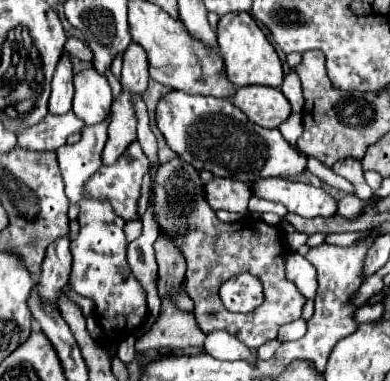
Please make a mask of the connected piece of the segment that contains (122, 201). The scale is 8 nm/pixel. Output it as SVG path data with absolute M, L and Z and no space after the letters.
M136 140L134 144L130 144L126 148L126 152L110 166L102 166L98 168L98 172L86 182L84 192L88 198L98 198L98 200L108 200L114 208L114 212L124 218L124 220L132 220L136 218L136 202L140 198L140 188L142 188L142 176L146 174L150 162L146 158L146 154L142 152L140 142Z

